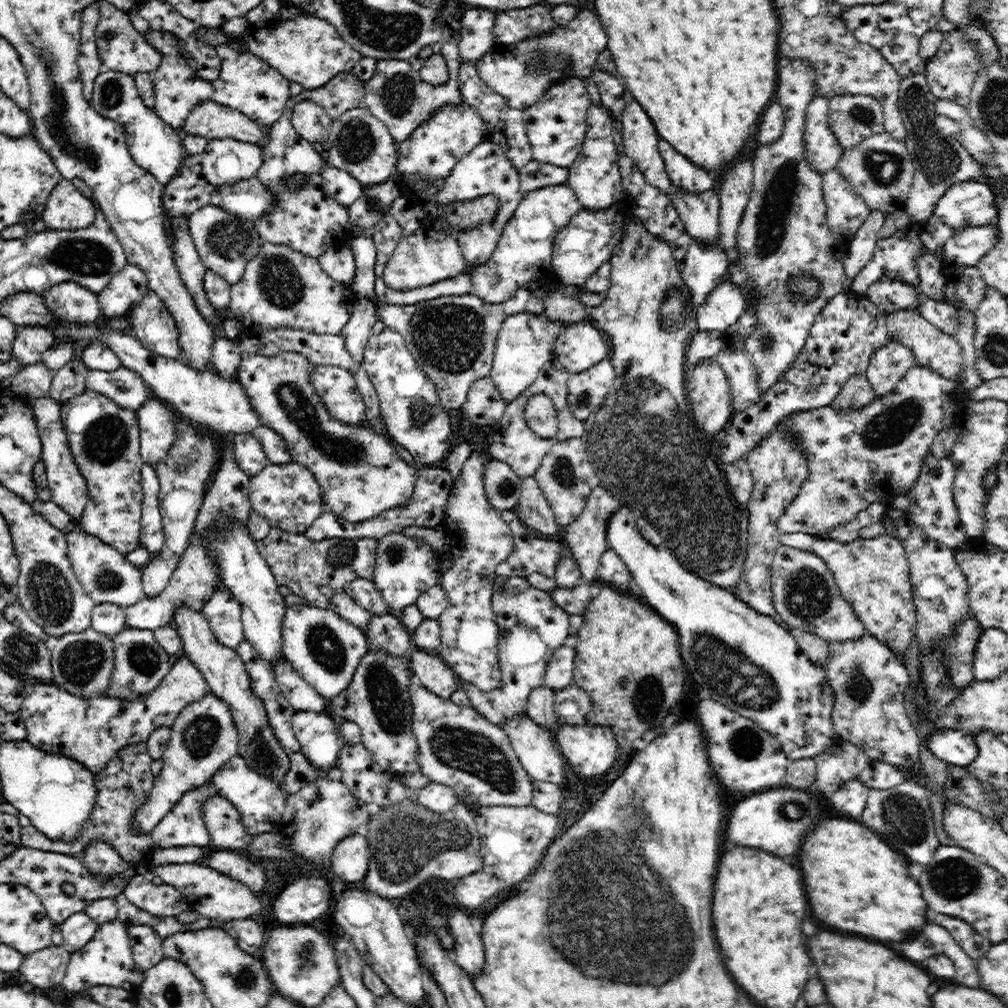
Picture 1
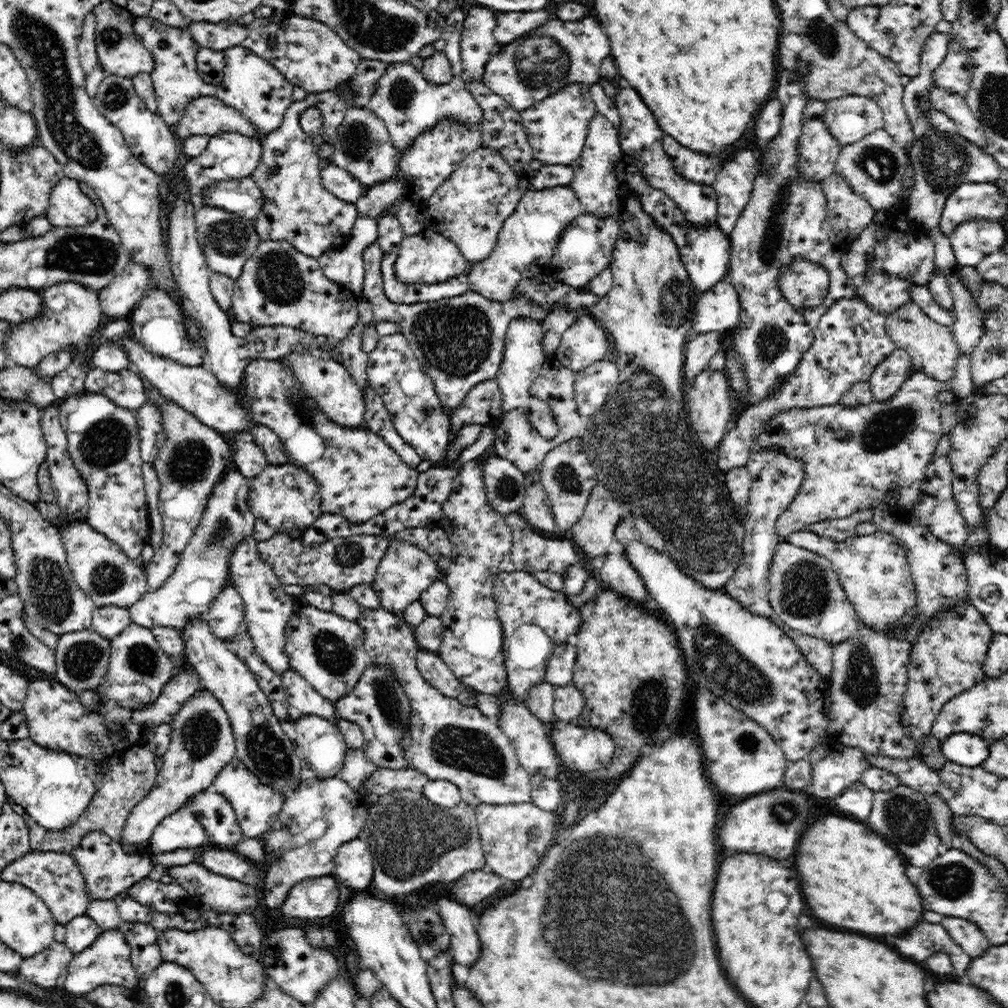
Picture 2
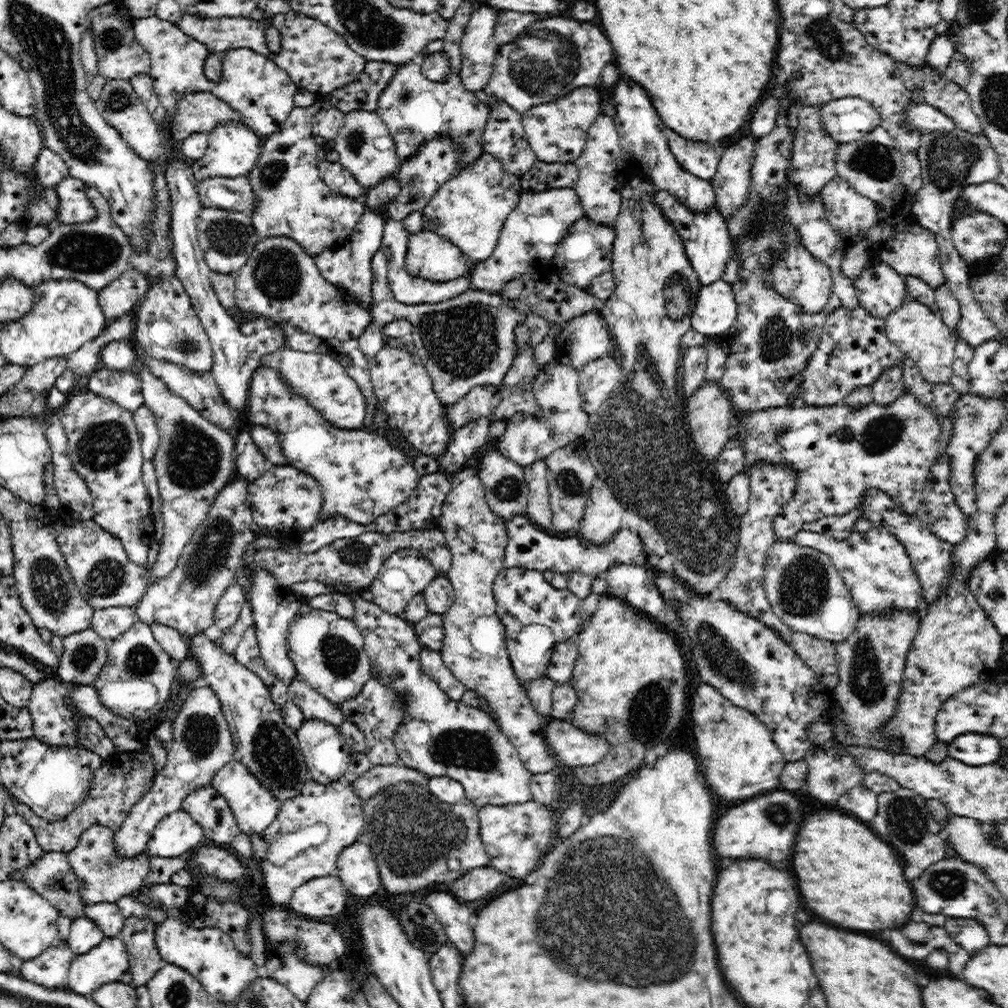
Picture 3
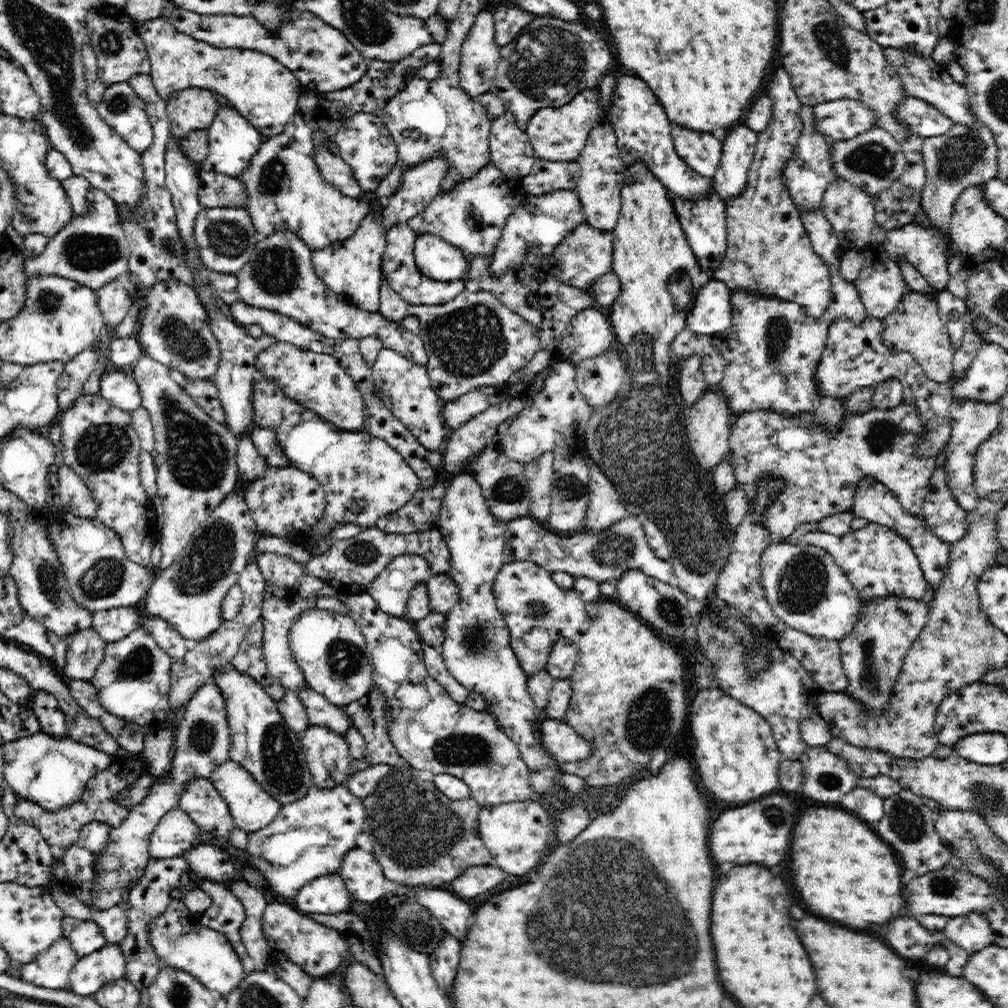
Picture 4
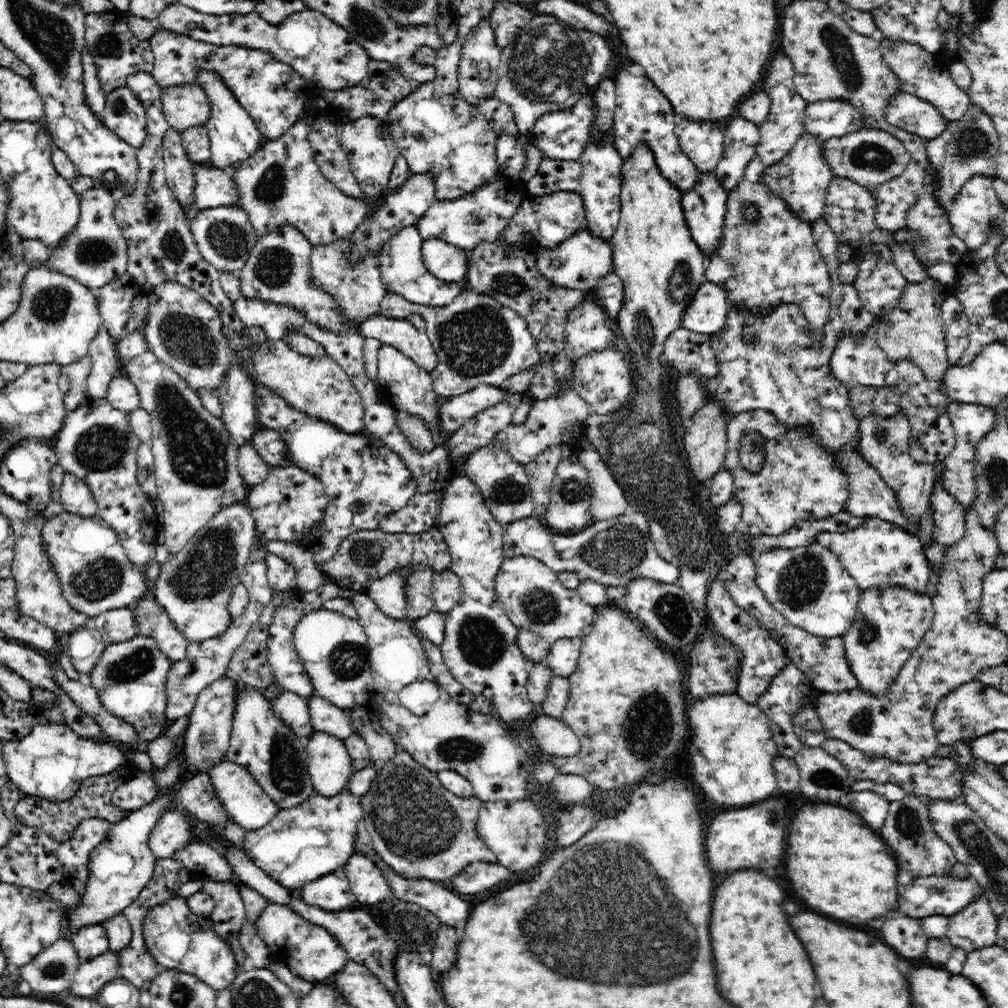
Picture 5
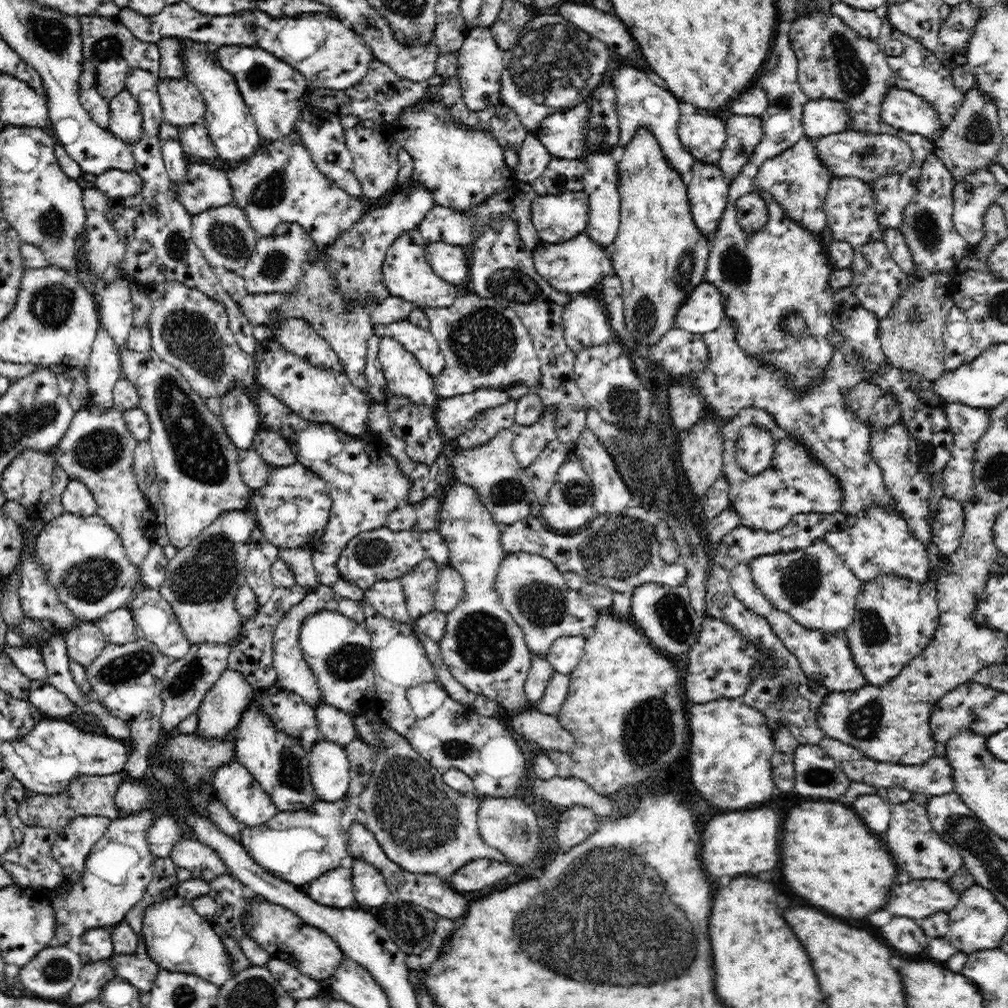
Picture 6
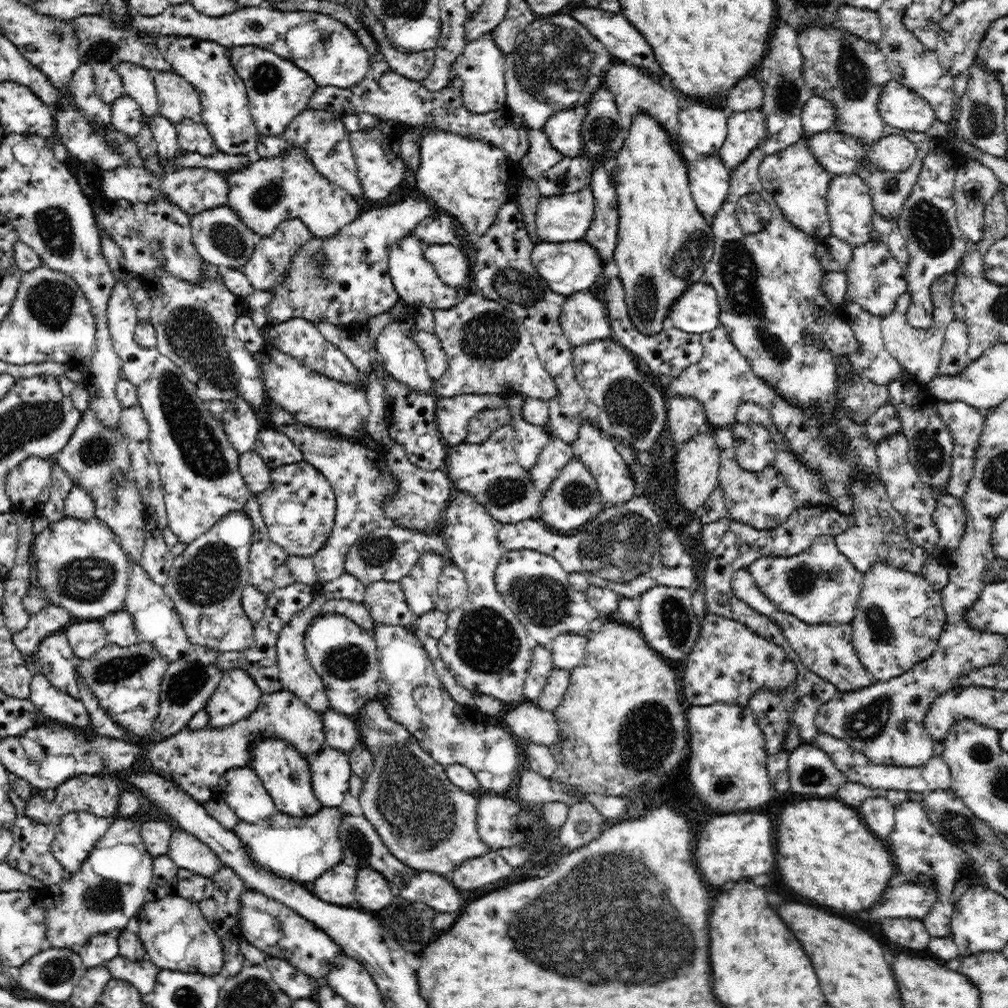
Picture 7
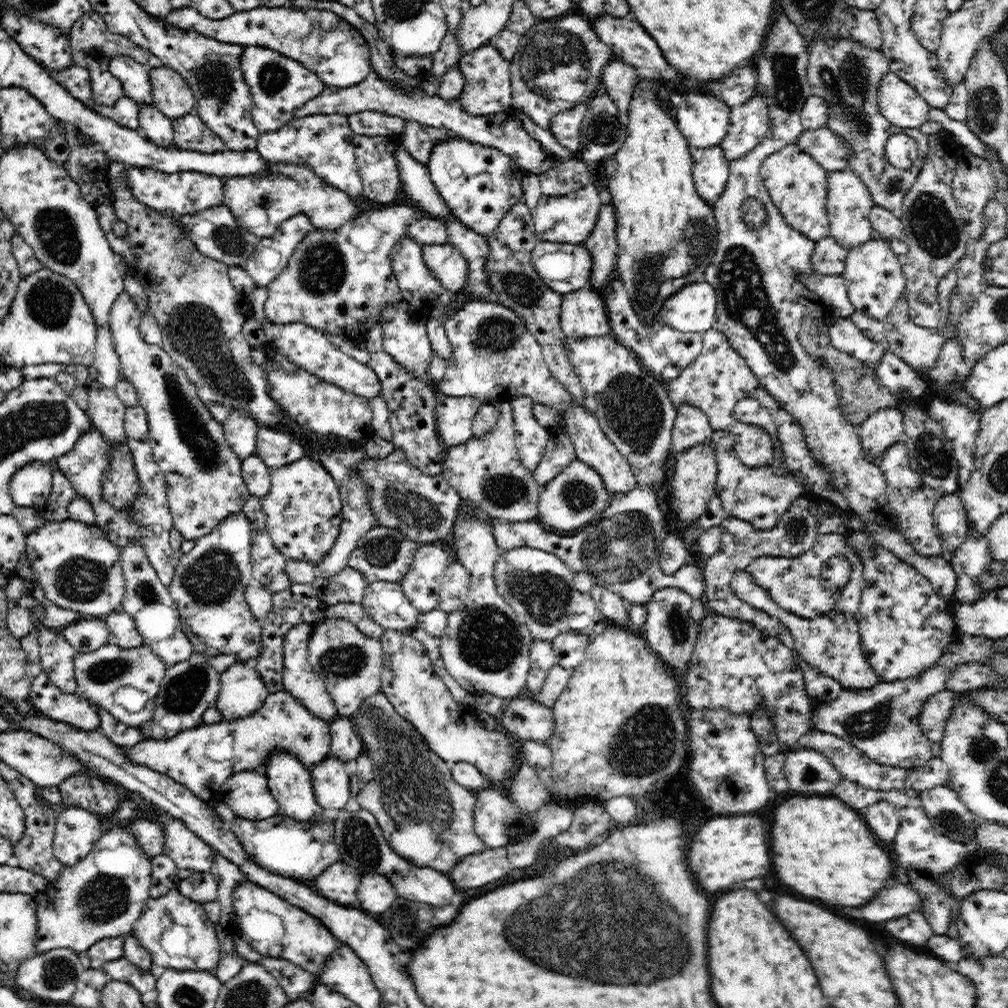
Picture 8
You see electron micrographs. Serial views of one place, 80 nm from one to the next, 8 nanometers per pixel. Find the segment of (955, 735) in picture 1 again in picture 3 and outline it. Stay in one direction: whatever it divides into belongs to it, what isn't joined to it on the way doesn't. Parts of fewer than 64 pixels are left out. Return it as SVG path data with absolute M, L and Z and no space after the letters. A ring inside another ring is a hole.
M966 733L948 743L949 756L968 766L996 763L1006 753L993 735Z

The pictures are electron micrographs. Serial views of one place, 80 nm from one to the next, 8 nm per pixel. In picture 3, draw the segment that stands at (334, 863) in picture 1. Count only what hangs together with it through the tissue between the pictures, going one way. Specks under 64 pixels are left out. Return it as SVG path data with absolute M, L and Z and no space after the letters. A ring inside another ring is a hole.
M353 842L342 850L337 860L336 876L347 888L349 895L368 898L381 885L374 854L368 844Z

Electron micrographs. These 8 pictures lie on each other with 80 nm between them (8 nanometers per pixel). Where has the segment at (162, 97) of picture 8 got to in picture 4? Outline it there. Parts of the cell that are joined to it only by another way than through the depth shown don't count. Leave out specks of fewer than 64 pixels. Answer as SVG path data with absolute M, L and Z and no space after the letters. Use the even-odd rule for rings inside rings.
M198 87L175 93L167 102L172 137L181 140L194 130L207 130L219 113L220 97Z

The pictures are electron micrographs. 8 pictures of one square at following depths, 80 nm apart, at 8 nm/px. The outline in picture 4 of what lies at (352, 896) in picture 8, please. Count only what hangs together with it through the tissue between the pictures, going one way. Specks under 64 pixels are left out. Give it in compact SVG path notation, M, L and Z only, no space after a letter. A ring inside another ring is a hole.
M339 873L321 876L306 883L290 903L303 914L338 914L344 912L352 896Z

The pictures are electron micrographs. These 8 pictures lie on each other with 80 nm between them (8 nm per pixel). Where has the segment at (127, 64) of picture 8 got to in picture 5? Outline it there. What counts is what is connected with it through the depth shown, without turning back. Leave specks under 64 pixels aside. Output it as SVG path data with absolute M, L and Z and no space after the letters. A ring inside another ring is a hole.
M142 71L131 74L125 85L142 102L147 119L146 142L136 152L139 170L135 189L130 197L119 196L118 208L114 209L114 218L127 241L127 272L147 292L158 284L168 282L180 283L195 290L218 311L224 327L246 337L248 327L236 314L233 301L223 292L218 277L219 270L202 258L194 243L190 222L167 184L162 143L170 127L163 112L161 89L151 73Z

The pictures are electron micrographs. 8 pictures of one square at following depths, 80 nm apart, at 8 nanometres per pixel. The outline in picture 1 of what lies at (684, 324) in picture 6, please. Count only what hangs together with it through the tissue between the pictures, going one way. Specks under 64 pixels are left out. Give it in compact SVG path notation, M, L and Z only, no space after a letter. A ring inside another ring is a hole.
M726 279L708 294L696 312L696 325L700 331L719 330L724 332L732 326L744 311L744 293Z

